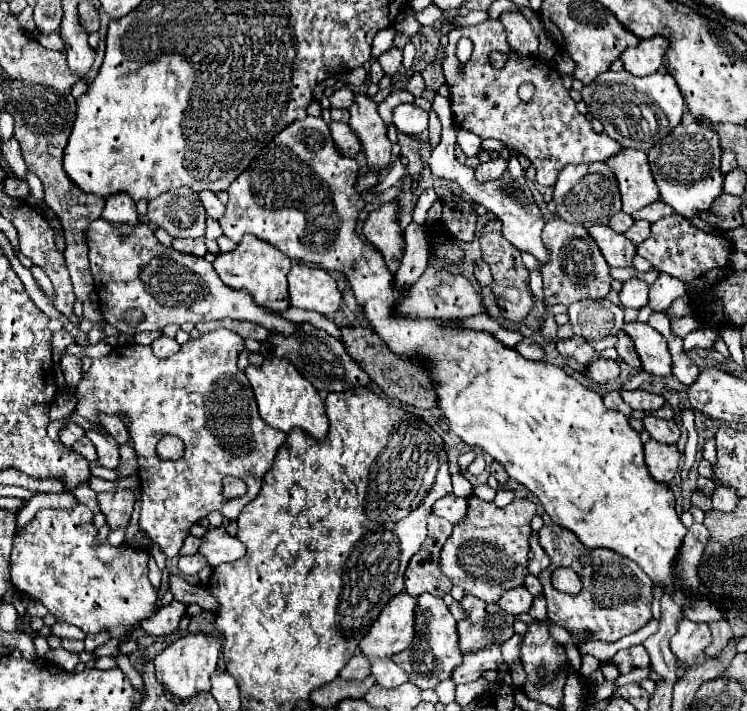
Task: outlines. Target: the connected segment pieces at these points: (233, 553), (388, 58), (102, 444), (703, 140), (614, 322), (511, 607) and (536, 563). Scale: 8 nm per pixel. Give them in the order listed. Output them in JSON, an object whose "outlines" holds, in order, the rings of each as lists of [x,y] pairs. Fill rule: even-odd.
{"outlines":[[[[219,526],[219,528],[211,528],[201,538],[199,554],[203,554],[207,558],[207,562],[215,568],[219,564],[235,562],[237,558],[241,558],[245,554],[245,544],[241,540],[237,540],[235,536],[227,534],[227,530],[223,526]]],[[[393,46],[393,48],[387,50],[385,54],[381,54],[377,60],[379,60],[383,72],[385,72],[387,76],[393,76],[393,74],[399,70],[401,62],[403,62],[403,52],[401,52],[401,48],[395,48],[395,46]]],[[[89,430],[85,436],[95,444],[97,462],[105,468],[117,468],[117,464],[119,464],[117,440],[113,436],[105,436],[105,434],[99,434],[99,432],[93,432],[93,430]]],[[[701,122],[679,124],[667,138],[657,142],[647,156],[653,178],[661,192],[661,200],[665,200],[677,214],[685,218],[697,218],[701,212],[709,212],[713,202],[721,196],[721,146],[719,136],[711,126]]],[[[603,298],[601,302],[577,302],[569,306],[569,318],[571,318],[571,326],[573,332],[581,338],[585,338],[597,352],[615,346],[617,342],[617,332],[623,328],[623,308],[609,302],[607,298]]],[[[517,586],[517,588],[511,588],[507,592],[503,592],[503,596],[499,598],[499,606],[517,616],[517,614],[523,614],[523,612],[529,612],[531,608],[531,602],[533,602],[533,596],[527,592],[525,586]]],[[[531,534],[529,544],[531,544],[531,550],[529,550],[529,564],[527,564],[527,568],[529,568],[529,572],[531,572],[533,576],[539,576],[539,574],[551,564],[551,560],[549,560],[549,556],[545,554],[545,550],[541,548],[537,534]]]]}

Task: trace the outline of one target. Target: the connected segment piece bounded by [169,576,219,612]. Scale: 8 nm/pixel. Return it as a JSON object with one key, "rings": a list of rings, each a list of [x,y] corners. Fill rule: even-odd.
{"rings":[[[171,576],[169,588],[173,592],[173,598],[177,598],[185,604],[199,604],[207,612],[217,612],[219,610],[219,600],[215,596],[211,596],[209,590],[203,590],[199,586],[191,586],[179,576]]]}

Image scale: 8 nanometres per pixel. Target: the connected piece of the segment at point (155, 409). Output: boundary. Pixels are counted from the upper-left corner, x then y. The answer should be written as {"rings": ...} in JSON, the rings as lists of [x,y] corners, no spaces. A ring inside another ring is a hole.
{"rings":[[[215,330],[203,334],[197,340],[189,338],[181,350],[169,358],[159,360],[153,356],[149,346],[115,346],[107,356],[93,360],[85,378],[77,384],[77,406],[75,414],[87,422],[99,426],[99,414],[125,416],[129,420],[129,438],[139,462],[139,478],[143,490],[141,518],[139,526],[147,532],[149,540],[161,546],[167,558],[175,558],[189,534],[189,528],[205,518],[209,512],[217,510],[229,520],[237,520],[241,510],[259,494],[265,472],[271,468],[275,452],[285,442],[285,434],[263,422],[257,410],[255,394],[247,376],[237,368],[237,356],[243,350],[243,338],[231,330]],[[163,434],[175,434],[185,442],[185,456],[181,460],[163,462],[157,458],[155,444]],[[237,476],[247,484],[247,492],[239,498],[223,496],[223,478]]]}

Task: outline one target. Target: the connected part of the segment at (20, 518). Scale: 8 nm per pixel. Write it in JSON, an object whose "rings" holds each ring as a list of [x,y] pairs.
{"rings":[[[71,492],[69,494],[37,494],[31,500],[27,500],[27,504],[17,514],[17,530],[21,526],[27,526],[29,518],[33,518],[33,514],[37,514],[37,510],[41,508],[69,508],[75,504],[77,500]]]}

